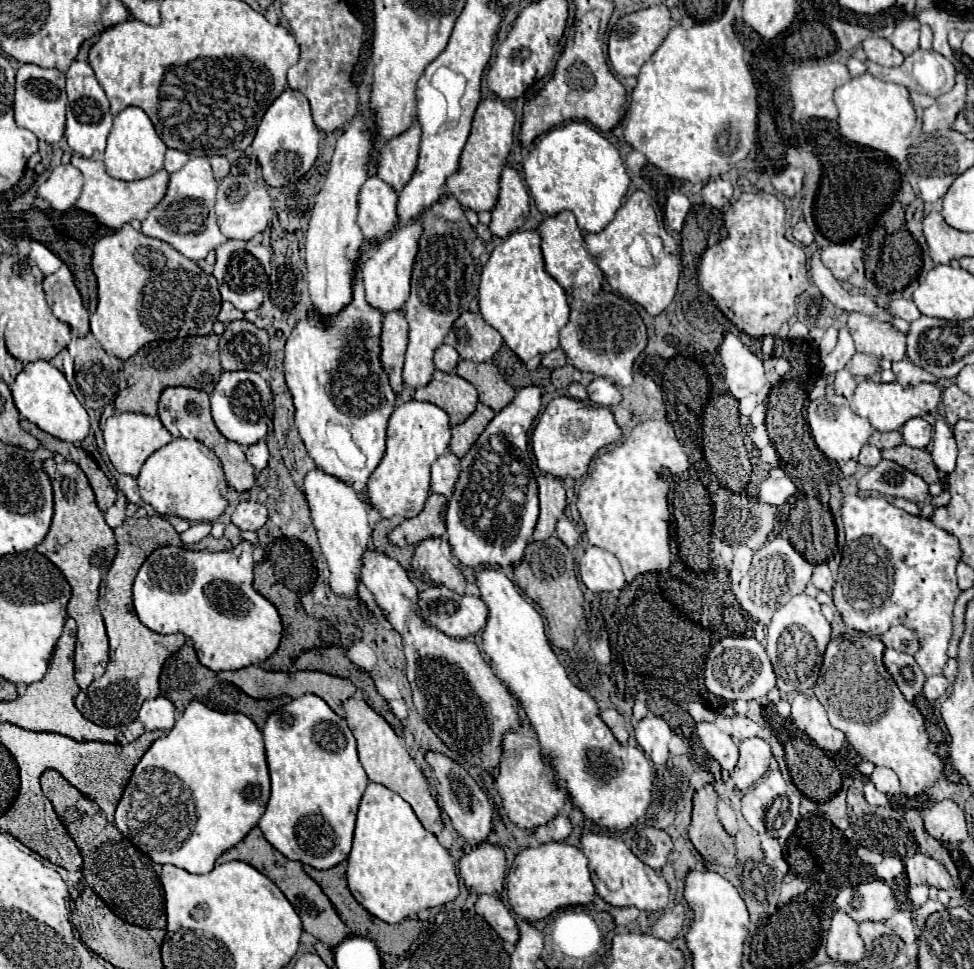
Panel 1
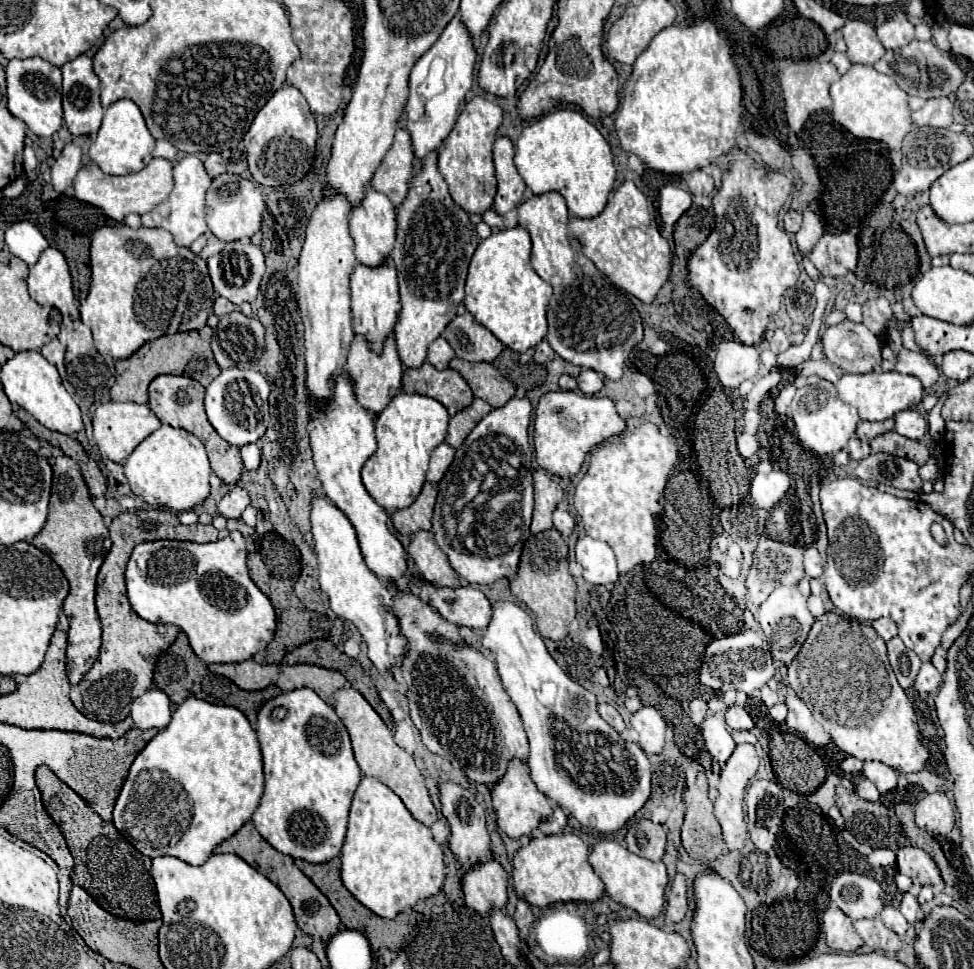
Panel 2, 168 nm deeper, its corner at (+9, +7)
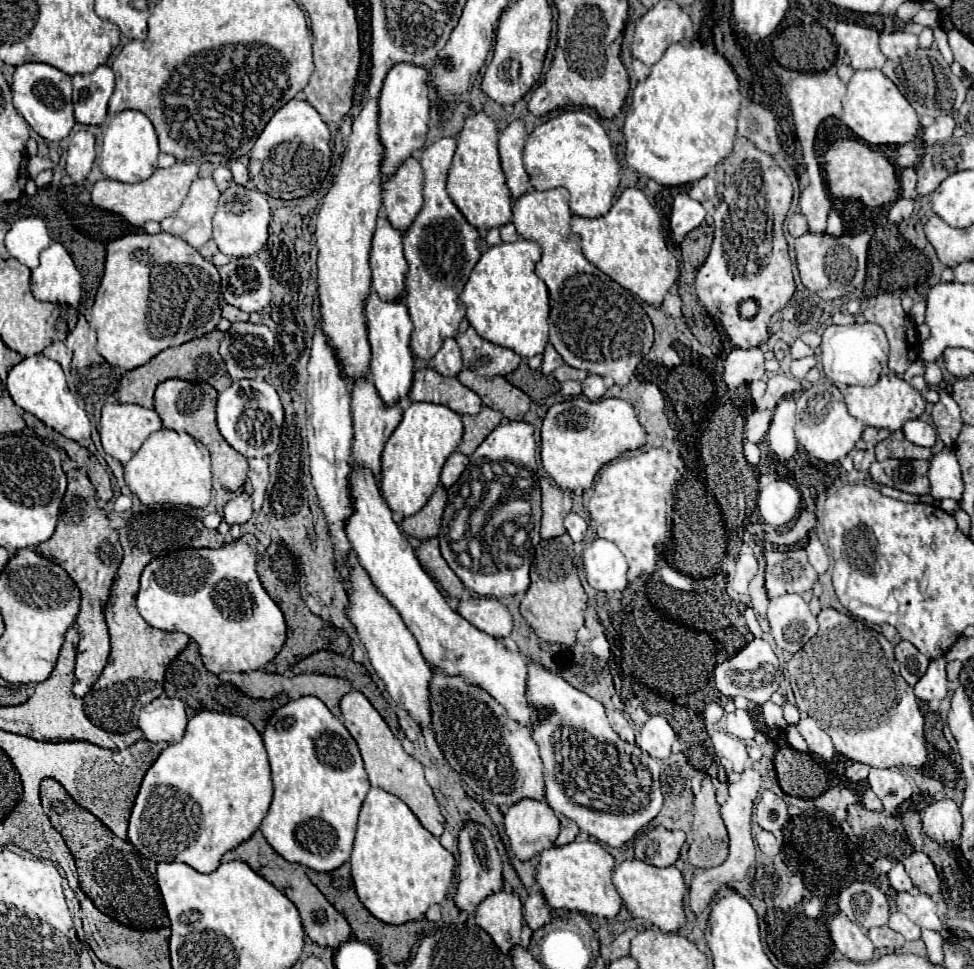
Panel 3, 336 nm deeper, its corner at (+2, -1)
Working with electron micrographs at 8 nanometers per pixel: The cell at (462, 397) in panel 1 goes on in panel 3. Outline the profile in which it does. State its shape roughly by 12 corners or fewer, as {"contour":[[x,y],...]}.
{"contour":[[432,367],[414,373],[410,399],[478,415],[482,401]]}

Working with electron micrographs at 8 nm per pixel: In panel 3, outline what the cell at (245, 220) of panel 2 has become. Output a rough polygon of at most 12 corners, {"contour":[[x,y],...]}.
{"contour":[[232,185],[220,195],[214,241],[250,257],[268,241],[268,195]]}

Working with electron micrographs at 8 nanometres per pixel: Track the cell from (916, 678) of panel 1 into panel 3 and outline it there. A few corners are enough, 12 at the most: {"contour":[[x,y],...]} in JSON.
{"contour":[[908,641],[894,647],[906,683],[926,673],[930,661]]}

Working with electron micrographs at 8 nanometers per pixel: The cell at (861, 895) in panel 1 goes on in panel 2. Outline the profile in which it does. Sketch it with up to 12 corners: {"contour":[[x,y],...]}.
{"contour":[[841,873],[830,900],[851,919],[877,917],[885,891],[873,877]]}

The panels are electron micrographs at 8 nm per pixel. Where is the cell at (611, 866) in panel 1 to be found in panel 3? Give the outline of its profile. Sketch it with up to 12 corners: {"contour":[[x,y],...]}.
{"contour":[[624,861],[612,881],[634,917],[666,933],[686,923],[676,867]]}

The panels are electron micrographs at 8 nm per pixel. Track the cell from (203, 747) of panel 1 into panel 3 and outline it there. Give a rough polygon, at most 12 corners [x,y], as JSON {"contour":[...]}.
{"contour":[[204,709],[144,775],[128,837],[212,873],[268,813],[244,717]]}

